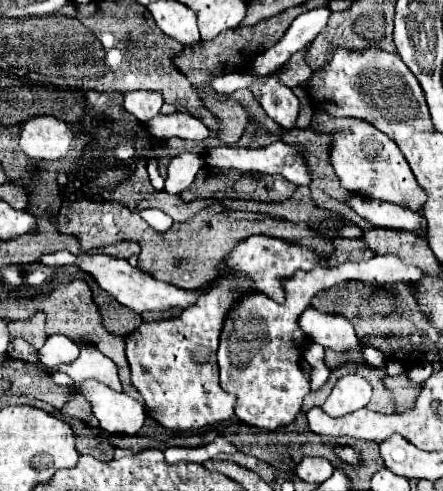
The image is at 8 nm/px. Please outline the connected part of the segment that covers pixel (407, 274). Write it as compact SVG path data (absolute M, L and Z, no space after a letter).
M376 255L362 263L342 263L338 267L316 267L312 271L298 271L284 283L286 303L274 303L262 293L244 297L224 323L218 349L220 387L236 395L236 417L252 427L276 431L290 425L300 413L304 397L310 393L310 375L302 371L300 359L310 343L306 333L298 329L298 317L310 305L310 299L324 289L344 281L366 281L378 285L416 283L426 273L416 265L404 265L396 255Z

